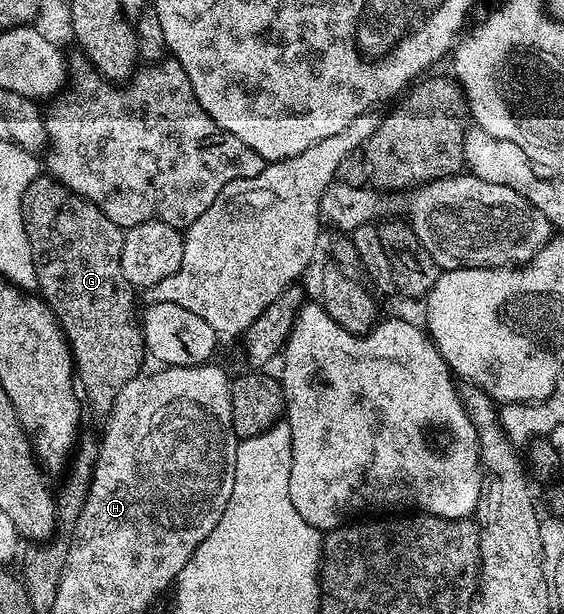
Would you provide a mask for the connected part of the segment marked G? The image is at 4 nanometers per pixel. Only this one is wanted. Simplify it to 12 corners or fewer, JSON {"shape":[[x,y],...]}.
{"shape":[[50,176],[21,216],[35,286],[106,416],[145,359],[124,227]]}

